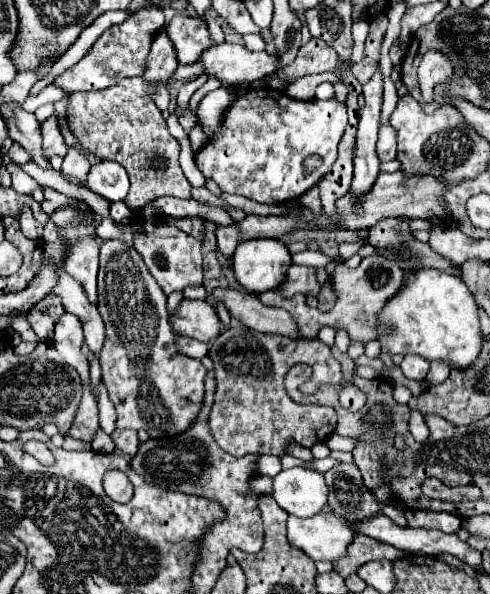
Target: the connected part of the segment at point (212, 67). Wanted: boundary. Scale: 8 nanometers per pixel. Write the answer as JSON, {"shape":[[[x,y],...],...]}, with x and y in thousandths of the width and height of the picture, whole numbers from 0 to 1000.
{"shape":[[[453,72],[408,96],[424,126],[441,126],[457,143],[514,140],[551,130],[567,116],[567,96],[555,89],[518,89],[494,76]]]}

